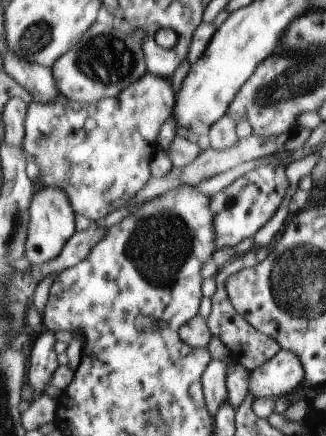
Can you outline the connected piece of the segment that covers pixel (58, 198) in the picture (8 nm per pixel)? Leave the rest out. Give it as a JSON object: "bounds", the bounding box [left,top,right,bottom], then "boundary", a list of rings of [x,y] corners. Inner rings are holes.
{"bounds":[26,186,78,265],"boundary":[[[59,186],[41,187],[31,202],[30,224],[27,232],[26,258],[30,264],[42,265],[54,261],[62,253],[71,237],[78,231],[76,226],[78,215],[70,195]]]}

